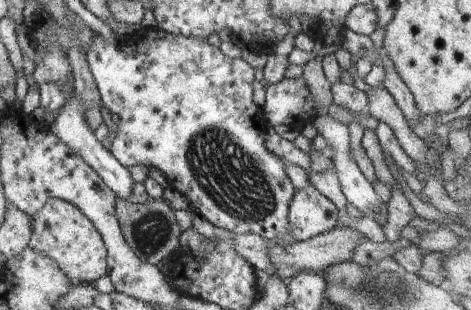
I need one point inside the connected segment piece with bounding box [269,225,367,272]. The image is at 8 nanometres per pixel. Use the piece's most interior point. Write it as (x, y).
(318, 253)

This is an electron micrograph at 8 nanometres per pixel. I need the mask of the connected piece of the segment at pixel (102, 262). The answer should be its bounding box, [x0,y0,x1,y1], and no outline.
[29,198,107,283]

